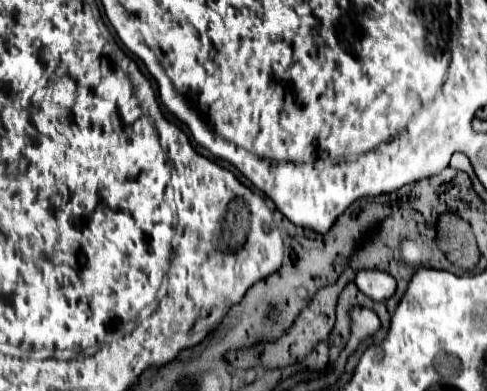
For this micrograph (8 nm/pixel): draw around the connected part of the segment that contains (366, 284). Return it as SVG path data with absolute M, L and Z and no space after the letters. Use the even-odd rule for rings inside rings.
M359 271L355 283L361 293L365 293L373 301L385 301L395 295L397 281L389 273L383 271Z

